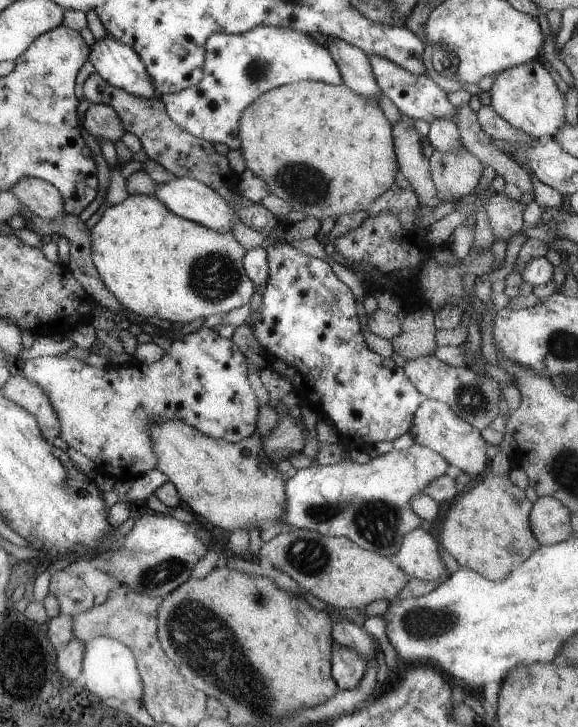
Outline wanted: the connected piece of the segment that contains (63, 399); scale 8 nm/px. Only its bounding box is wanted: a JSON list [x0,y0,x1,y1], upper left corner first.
[17,327,259,486]

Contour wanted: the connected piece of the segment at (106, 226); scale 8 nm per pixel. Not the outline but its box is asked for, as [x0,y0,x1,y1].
[89,195,256,326]

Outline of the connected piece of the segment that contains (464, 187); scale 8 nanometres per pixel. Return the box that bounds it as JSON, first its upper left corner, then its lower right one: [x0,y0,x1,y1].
[429,147,486,204]

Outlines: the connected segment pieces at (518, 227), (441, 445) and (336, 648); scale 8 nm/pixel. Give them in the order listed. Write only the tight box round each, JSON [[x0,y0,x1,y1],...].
[[484,192,525,241],[409,399,490,478],[331,642,367,690]]

